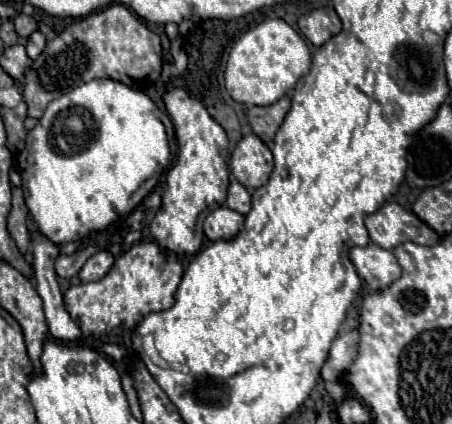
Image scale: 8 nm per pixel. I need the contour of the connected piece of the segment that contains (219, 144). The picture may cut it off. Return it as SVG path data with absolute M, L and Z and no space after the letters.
M173 89L163 97L165 107L173 119L179 143L179 157L167 173L167 191L163 205L151 221L151 237L177 255L195 255L203 245L203 217L211 209L219 209L227 199L229 169L221 153L227 151L229 141L223 127L207 113L201 101L189 97L183 89Z

